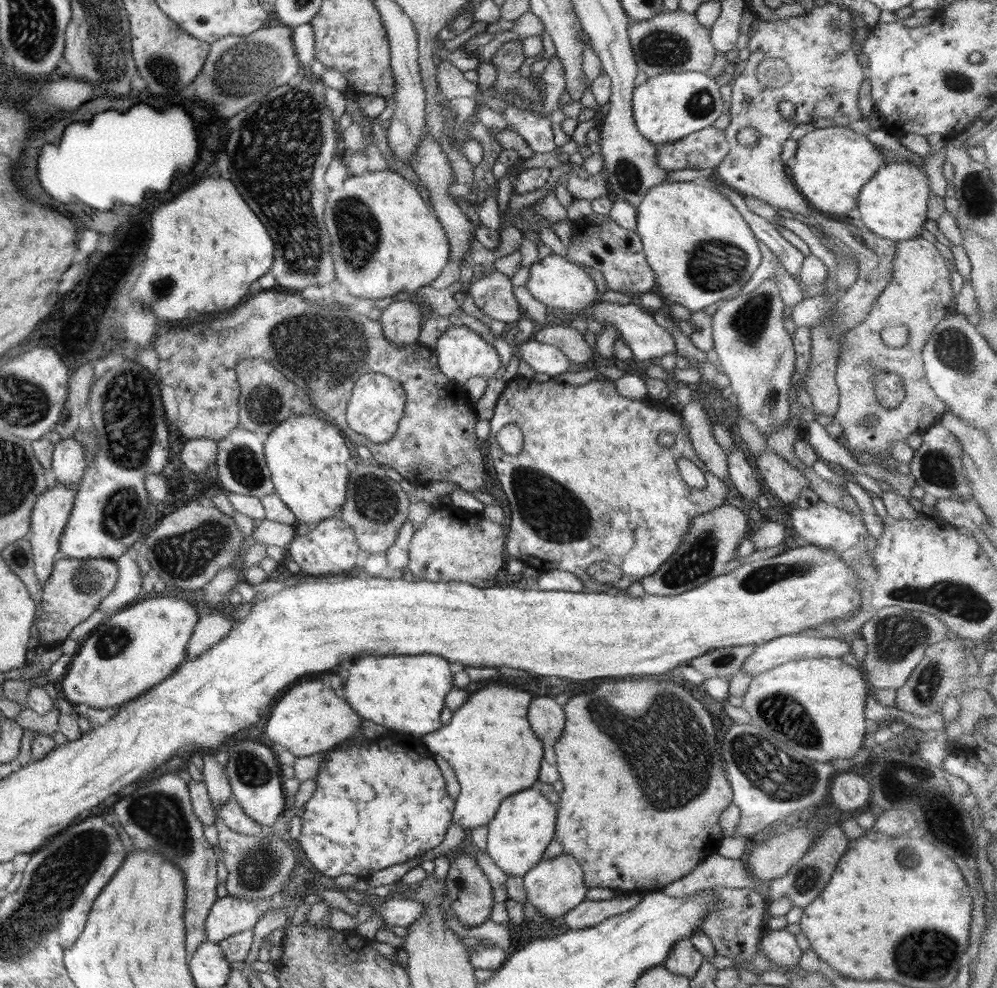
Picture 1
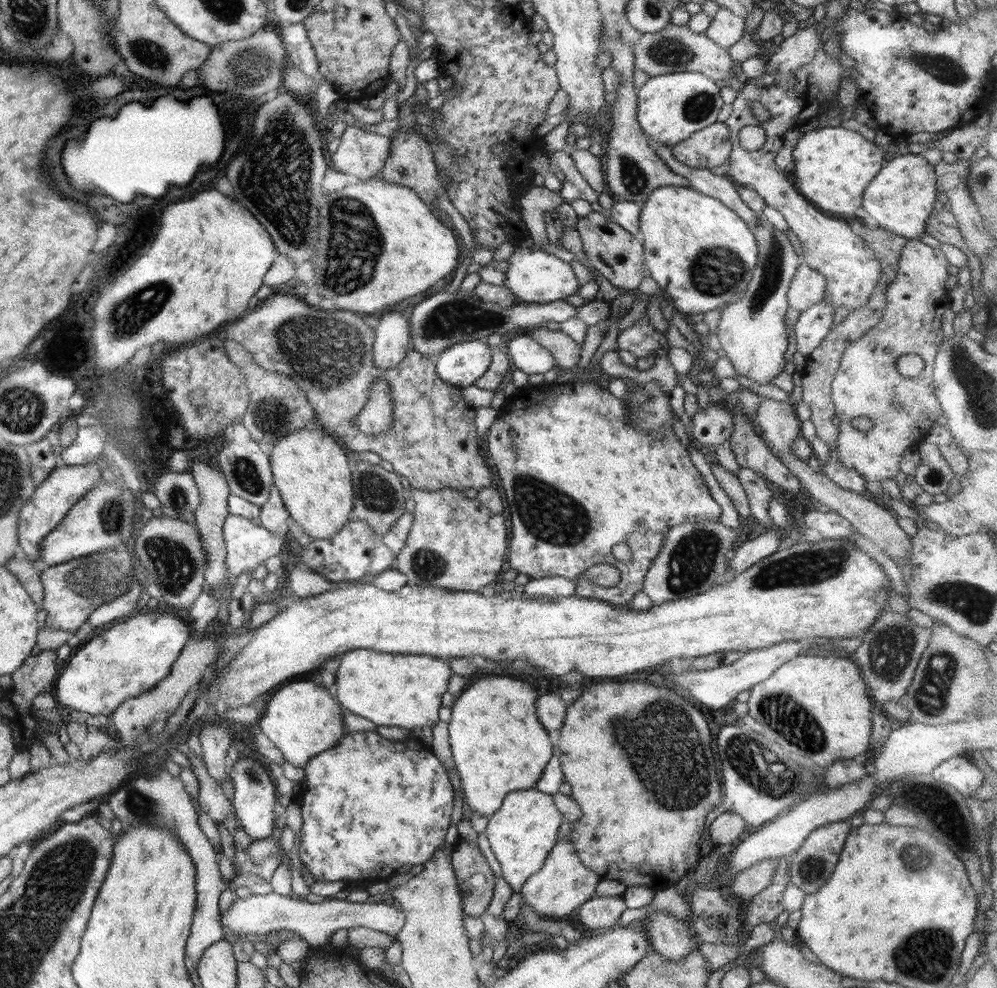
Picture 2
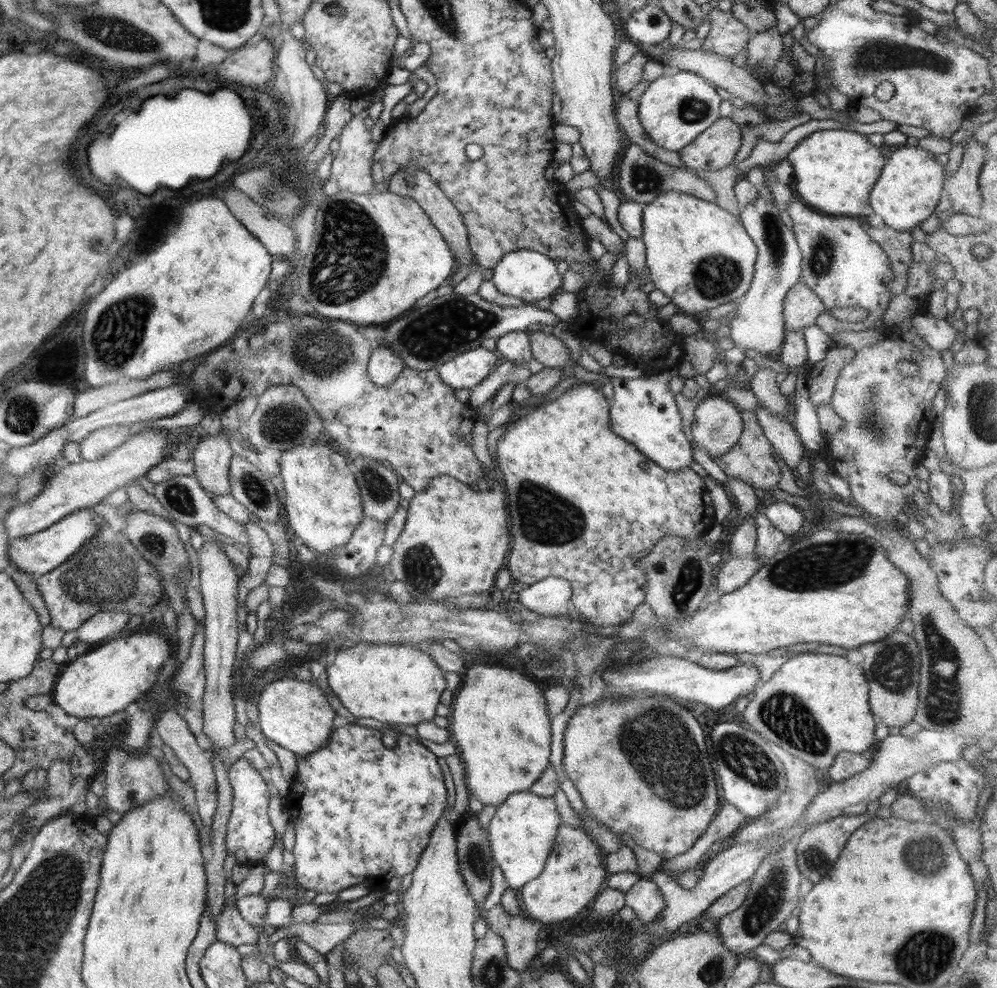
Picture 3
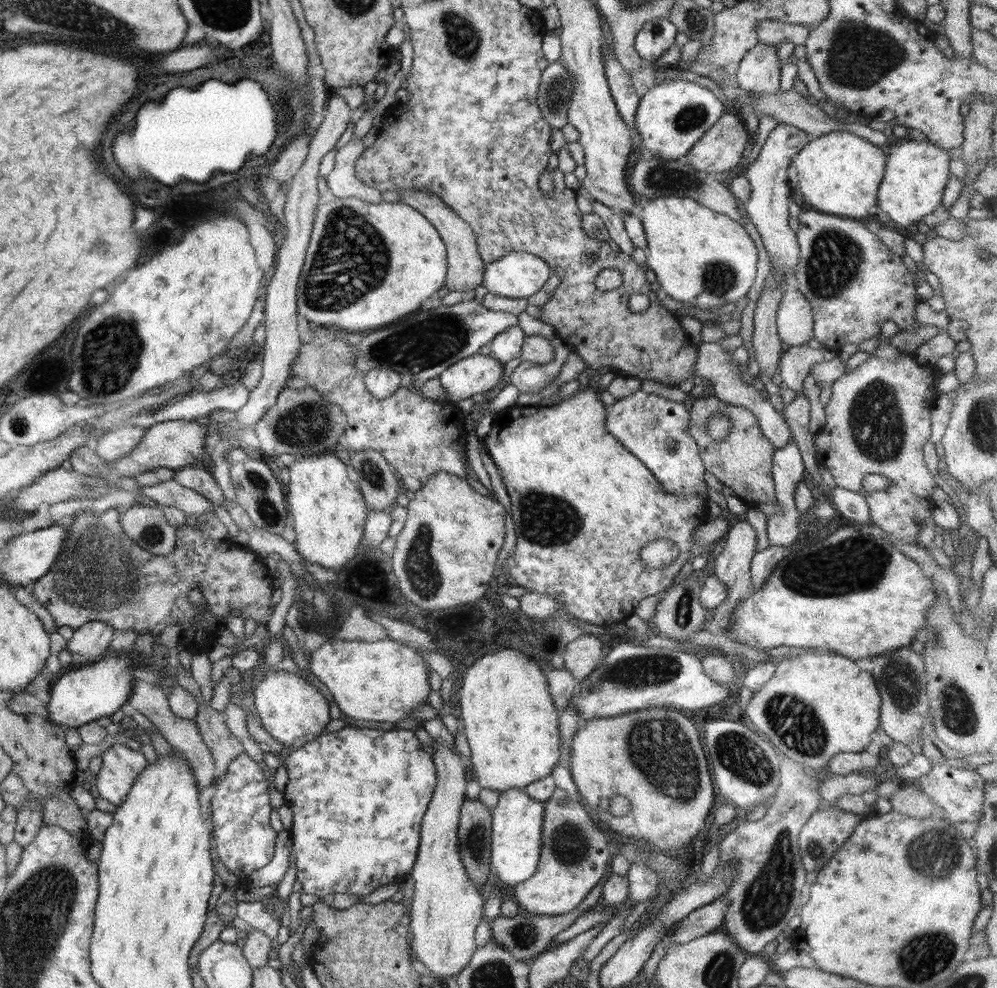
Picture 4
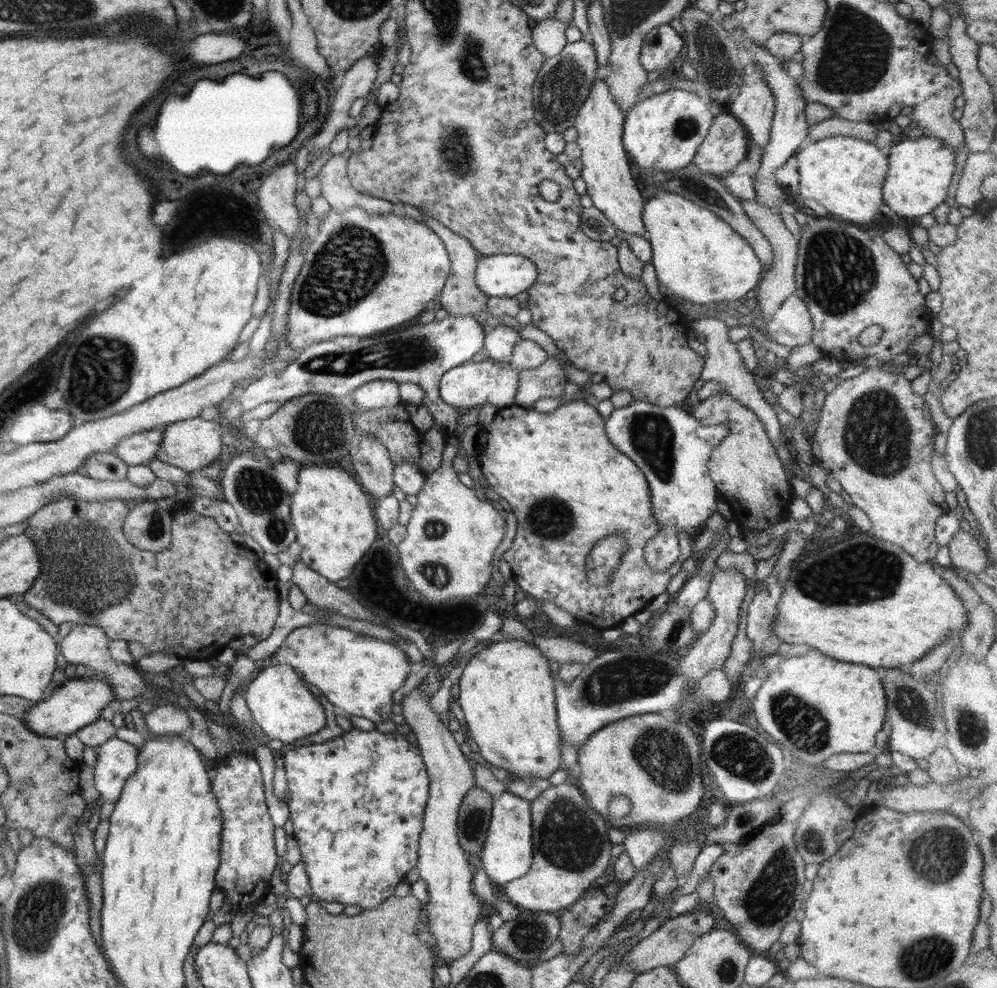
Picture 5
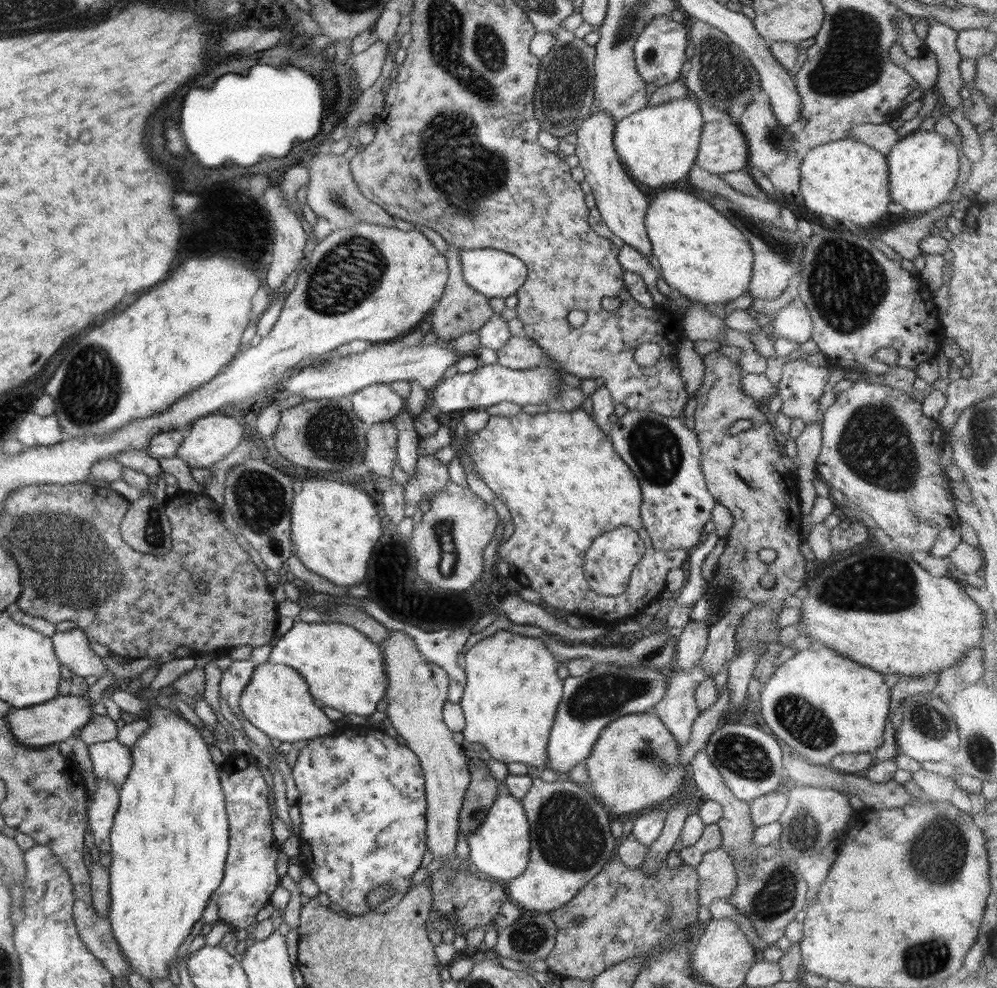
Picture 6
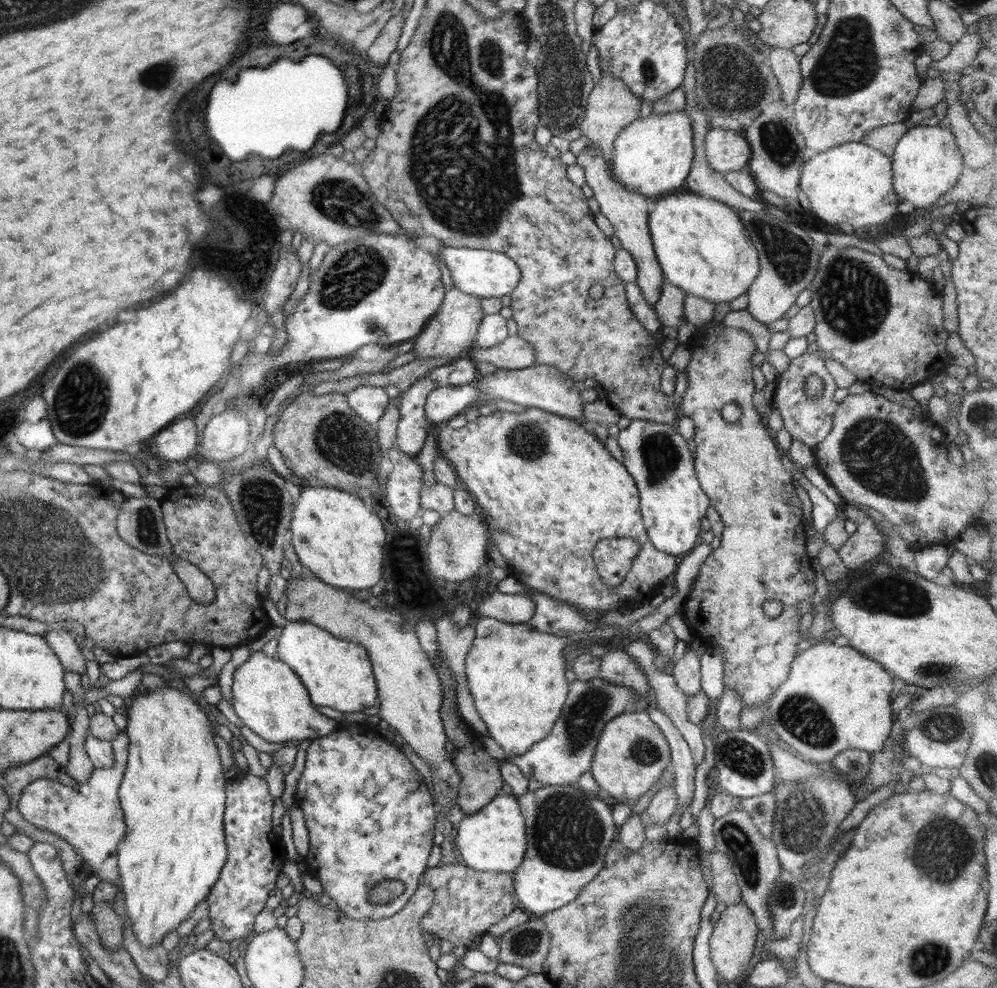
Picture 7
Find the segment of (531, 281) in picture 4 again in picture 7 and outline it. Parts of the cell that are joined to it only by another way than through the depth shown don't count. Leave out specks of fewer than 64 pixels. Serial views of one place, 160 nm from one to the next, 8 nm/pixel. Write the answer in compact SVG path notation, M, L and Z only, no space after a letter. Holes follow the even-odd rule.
M440 246L439 258L449 268L453 284L458 290L482 298L501 298L508 296L517 287L521 277L520 268L516 268L516 263L500 252L484 249L465 249L464 247Z

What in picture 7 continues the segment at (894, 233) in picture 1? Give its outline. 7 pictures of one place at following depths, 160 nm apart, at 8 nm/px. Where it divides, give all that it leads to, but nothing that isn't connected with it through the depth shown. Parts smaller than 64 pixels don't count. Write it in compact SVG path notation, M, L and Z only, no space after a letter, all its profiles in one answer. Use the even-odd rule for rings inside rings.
M920 124L908 128L897 142L891 168L893 190L900 202L910 202L916 209L929 210L942 195L956 185L965 165L950 129Z

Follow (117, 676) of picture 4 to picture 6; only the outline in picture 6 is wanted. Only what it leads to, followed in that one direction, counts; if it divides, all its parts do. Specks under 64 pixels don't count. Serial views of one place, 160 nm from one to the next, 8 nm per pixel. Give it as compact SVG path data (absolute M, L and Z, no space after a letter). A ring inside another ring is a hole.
M58 694L52 701L24 709L14 709L12 712L8 712L4 718L18 742L25 744L25 746L41 748L71 740L76 736L76 732L79 732L85 724L88 724L92 716L90 699L84 700L82 697L70 694L66 696Z

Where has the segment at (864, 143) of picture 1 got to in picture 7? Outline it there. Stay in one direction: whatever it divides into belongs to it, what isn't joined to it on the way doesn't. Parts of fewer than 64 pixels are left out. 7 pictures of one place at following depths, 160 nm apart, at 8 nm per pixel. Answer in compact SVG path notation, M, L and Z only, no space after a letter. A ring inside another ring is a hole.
M846 142L808 160L804 164L804 170L800 172L799 187L808 197L812 208L814 208L814 214L828 224L846 222L846 224L858 226L858 228L876 226L878 229L890 222L894 214L897 214L896 205L900 203L893 190L891 159L863 142Z

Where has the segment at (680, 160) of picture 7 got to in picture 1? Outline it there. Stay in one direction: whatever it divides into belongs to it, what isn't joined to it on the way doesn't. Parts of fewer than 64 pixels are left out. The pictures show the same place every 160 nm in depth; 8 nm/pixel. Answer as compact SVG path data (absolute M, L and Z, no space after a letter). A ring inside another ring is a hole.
M661 72L647 77L644 84L633 90L633 119L637 129L655 145L673 143L708 128L728 109L719 88L713 78L701 72Z

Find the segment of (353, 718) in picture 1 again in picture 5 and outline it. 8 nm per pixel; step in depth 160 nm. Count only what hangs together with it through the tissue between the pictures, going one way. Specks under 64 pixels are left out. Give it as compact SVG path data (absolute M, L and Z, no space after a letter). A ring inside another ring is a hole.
M288 665L262 666L256 678L249 679L244 694L251 716L269 740L294 743L300 738L320 732L326 726L326 715L317 698L308 691L302 676Z

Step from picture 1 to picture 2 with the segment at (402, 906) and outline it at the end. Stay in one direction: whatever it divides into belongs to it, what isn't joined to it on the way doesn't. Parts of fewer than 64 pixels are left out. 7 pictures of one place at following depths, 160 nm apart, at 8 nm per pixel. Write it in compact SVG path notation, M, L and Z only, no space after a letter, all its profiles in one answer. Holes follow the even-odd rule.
M274 891L266 895L251 894L248 898L239 898L225 911L220 921L229 937L234 934L241 937L263 938L279 930L292 930L299 934L310 948L324 948L331 934L340 928L365 926L396 936L405 923L404 913L392 901L351 903L344 899L330 899L320 903L309 903L306 900L276 894Z

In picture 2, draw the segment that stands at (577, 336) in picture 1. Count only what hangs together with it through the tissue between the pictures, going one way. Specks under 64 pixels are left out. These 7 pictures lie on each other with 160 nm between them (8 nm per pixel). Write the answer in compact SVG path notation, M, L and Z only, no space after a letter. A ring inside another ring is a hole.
M539 327L530 334L538 344L541 344L554 357L555 364L566 371L576 370L580 360L581 347L562 330L549 327Z

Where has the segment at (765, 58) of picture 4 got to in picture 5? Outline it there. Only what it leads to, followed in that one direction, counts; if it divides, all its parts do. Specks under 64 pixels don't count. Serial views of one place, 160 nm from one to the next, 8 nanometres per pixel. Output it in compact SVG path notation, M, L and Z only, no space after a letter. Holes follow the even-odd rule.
M755 62L743 66L745 72L745 83L739 90L738 97L730 105L730 114L735 116L749 133L750 145L765 148L770 140L771 124L775 111L774 95L767 82L764 82L763 74Z

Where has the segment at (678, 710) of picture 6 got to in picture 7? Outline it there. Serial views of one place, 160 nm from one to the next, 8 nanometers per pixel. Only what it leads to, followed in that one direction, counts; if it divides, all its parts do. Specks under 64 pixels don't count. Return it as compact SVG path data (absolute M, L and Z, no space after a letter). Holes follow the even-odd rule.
M648 710L652 722L663 732L671 754L671 764L674 771L674 788L679 805L677 810L686 812L695 793L695 766L689 744L674 723L662 711Z

